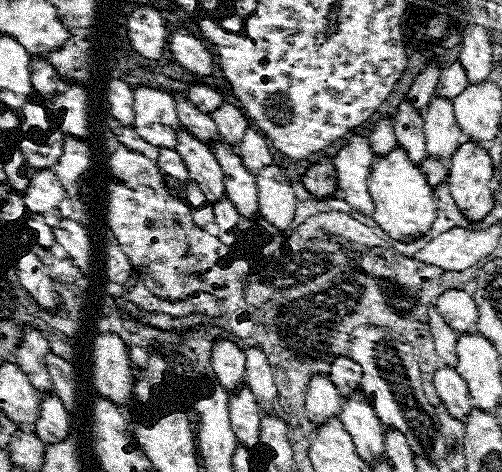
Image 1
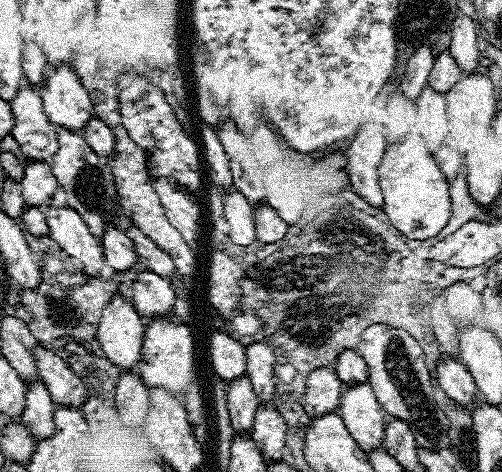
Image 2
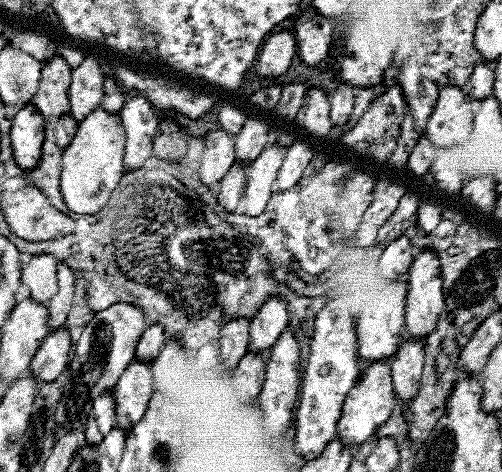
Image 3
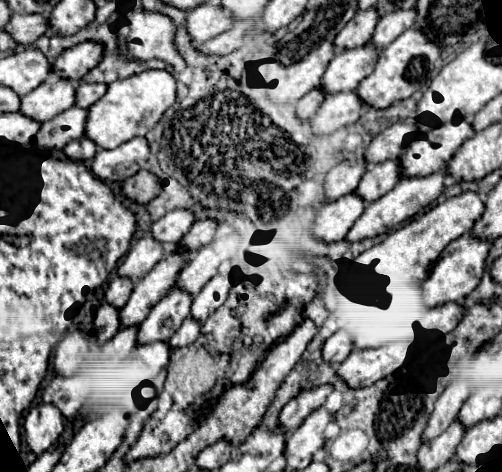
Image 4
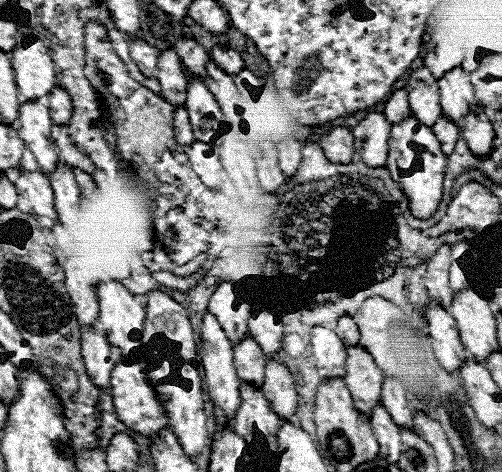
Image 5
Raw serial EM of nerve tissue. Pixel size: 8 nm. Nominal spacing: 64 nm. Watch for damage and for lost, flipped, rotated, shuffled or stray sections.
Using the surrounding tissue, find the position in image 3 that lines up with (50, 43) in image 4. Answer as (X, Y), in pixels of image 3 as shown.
(2, 106)

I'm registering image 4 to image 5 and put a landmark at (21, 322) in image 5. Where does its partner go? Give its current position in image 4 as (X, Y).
(419, 415)

